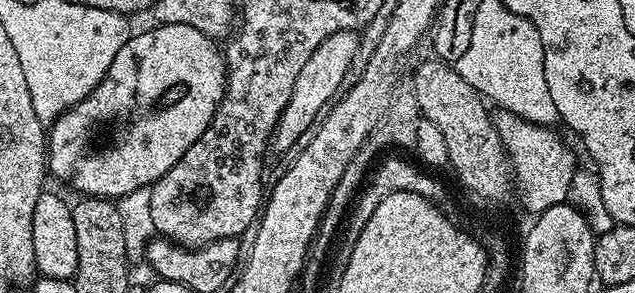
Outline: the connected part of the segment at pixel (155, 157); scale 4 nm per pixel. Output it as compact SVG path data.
M162 23L154 26L154 31L141 31L130 34L129 39L123 45L123 49L119 49L119 53L115 53L115 61L111 61L111 69L107 69L107 73L103 77L103 81L99 81L97 88L89 94L86 99L76 103L71 109L67 109L57 119L54 119L47 131L47 171L50 176L53 175L57 179L62 179L65 183L73 183L73 187L85 197L124 197L132 193L132 191L140 191L148 188L157 182L159 177L163 177L163 173L167 173L175 165L175 161L179 161L179 157L183 157L183 153L187 153L187 149L191 149L191 145L195 145L195 141L207 128L211 125L211 121L215 117L217 107L221 100L225 97L225 85L227 82L227 68L225 66L225 57L222 48L216 47L214 36L205 34L204 31L195 29L191 25L183 25L182 23Z

